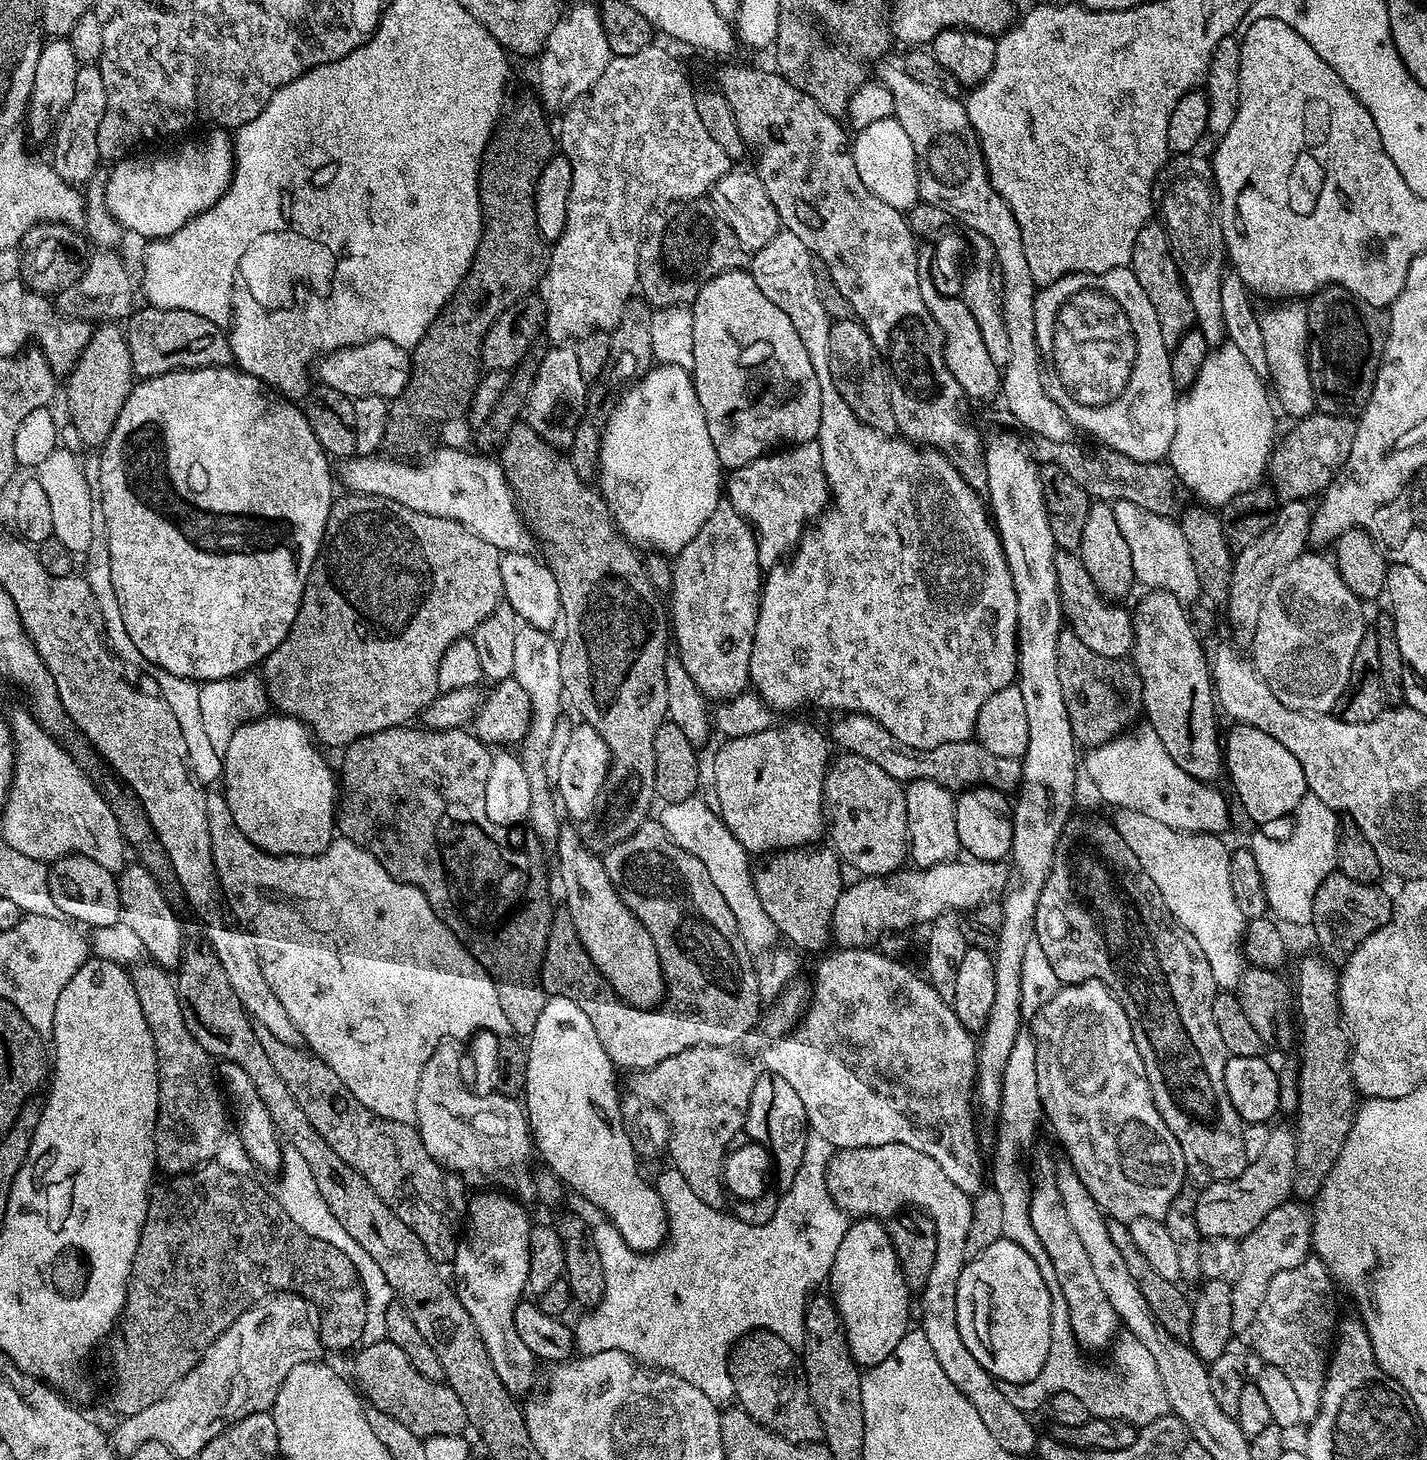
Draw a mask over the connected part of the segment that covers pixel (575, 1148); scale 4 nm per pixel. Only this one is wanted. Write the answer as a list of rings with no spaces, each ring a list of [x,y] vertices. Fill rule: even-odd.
[[[563,994],[549,995],[526,1047],[528,1069],[524,1096],[528,1100],[528,1127],[535,1151],[538,1156],[540,1152],[541,1158],[548,1163],[545,1164],[547,1171],[553,1172],[571,1191],[573,1188],[578,1195],[585,1196],[594,1207],[601,1208],[606,1220],[620,1231],[622,1238],[636,1252],[651,1254],[657,1251],[665,1243],[668,1232],[665,1204],[659,1200],[653,1185],[640,1177],[640,1168],[636,1165],[638,1153],[632,1147],[620,1109],[622,1092],[616,1089],[618,1072],[602,1042],[598,1042],[598,1034],[590,1018],[586,1018],[580,1007]]]

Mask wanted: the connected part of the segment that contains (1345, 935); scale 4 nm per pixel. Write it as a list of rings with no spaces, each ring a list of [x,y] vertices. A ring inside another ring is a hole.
[[[1333,870],[1318,886],[1312,907],[1311,926],[1317,932],[1319,951],[1332,966],[1343,966],[1352,957],[1354,950],[1370,934],[1378,931],[1392,916],[1390,896],[1376,884],[1363,884],[1346,878],[1339,870]]]

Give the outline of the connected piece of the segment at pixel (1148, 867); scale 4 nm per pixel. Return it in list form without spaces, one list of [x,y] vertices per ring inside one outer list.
[[[1120,810],[1116,813],[1114,826],[1118,834],[1122,834],[1126,846],[1134,850],[1134,858],[1142,862],[1142,870],[1154,878],[1154,886],[1158,886],[1170,914],[1198,938],[1198,946],[1202,946],[1206,962],[1210,962],[1210,968],[1214,970],[1217,989],[1235,989],[1246,967],[1241,948],[1246,936],[1246,921],[1234,900],[1230,848],[1216,834],[1182,832],[1140,812]]]

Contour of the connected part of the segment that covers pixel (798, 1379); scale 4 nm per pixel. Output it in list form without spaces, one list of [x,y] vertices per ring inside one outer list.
[[[757,1330],[736,1341],[728,1354],[728,1373],[739,1407],[754,1422],[792,1444],[811,1444],[821,1439],[820,1419],[808,1393],[794,1350],[780,1336]]]

